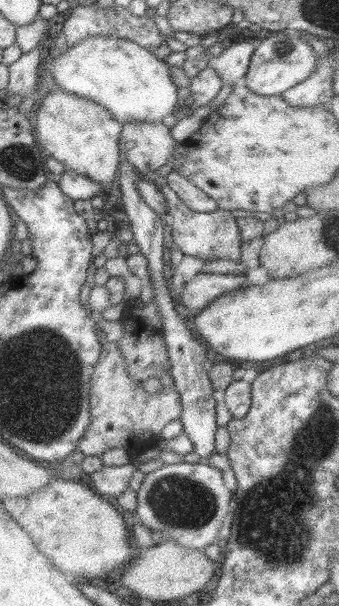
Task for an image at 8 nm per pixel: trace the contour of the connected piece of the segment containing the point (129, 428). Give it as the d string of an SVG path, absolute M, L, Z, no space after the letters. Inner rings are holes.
M105 343L100 347L100 356L92 367L90 379L88 415L90 424L86 426L77 450L84 456L99 457L110 448L128 447L128 443L144 443L159 435L160 430L170 421L178 420L181 403L179 395L170 387L162 387L158 394L148 395L141 384L128 378L126 366L116 343Z

